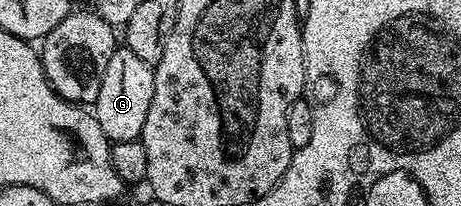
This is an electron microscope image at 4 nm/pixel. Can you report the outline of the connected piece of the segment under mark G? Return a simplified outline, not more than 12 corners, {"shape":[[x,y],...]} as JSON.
{"shape":[[126,48],[109,56],[93,113],[111,142],[139,138],[155,68]]}

